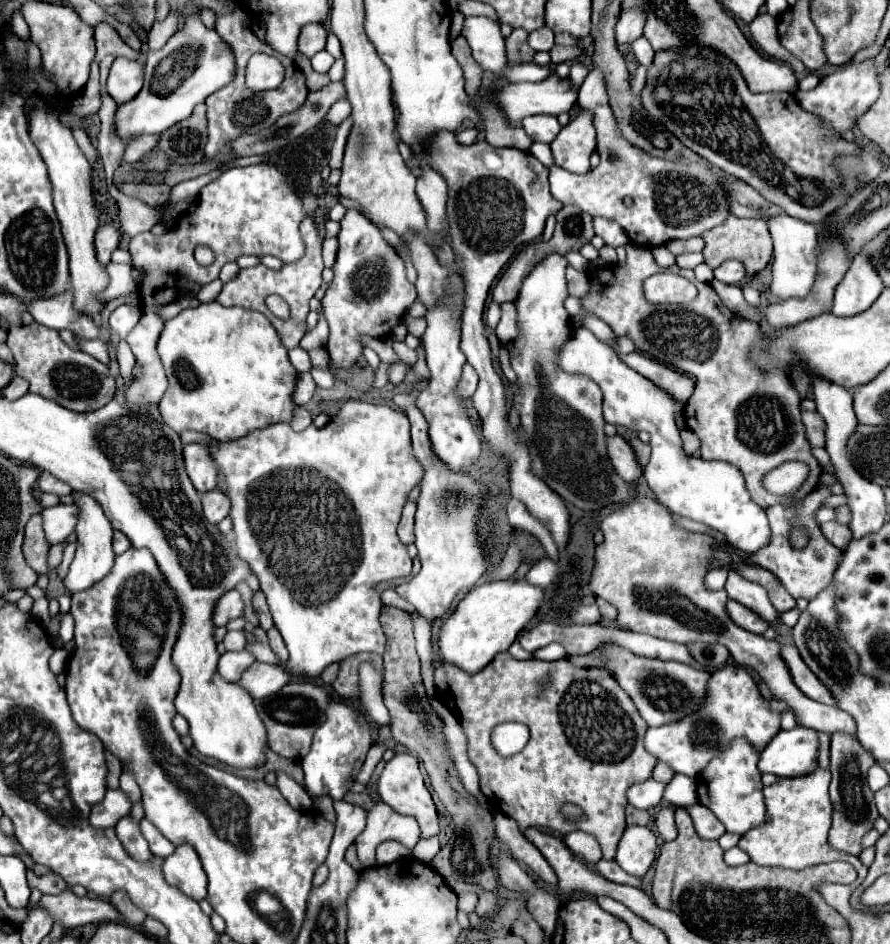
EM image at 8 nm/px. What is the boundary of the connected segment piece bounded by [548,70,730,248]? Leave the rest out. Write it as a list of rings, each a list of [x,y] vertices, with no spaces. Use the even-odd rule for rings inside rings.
[[[590,70],[586,76],[578,92],[578,106],[592,114],[600,164],[584,176],[568,174],[562,168],[550,168],[550,192],[558,202],[564,198],[562,206],[578,206],[592,218],[602,216],[618,222],[628,234],[630,244],[642,248],[656,248],[674,238],[702,236],[702,232],[726,222],[730,216],[728,190],[706,164],[656,158],[626,142],[610,110],[600,70]],[[624,196],[634,200],[630,208],[622,204]]]

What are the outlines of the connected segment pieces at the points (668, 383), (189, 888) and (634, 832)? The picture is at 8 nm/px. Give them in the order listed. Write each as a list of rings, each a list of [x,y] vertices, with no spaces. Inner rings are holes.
[[[617,345],[613,349],[620,356],[620,360],[624,364],[628,364],[630,368],[634,368],[642,376],[650,378],[658,386],[664,386],[664,390],[670,392],[670,394],[674,394],[674,398],[678,398],[680,402],[686,402],[692,396],[692,392],[694,392],[694,380],[688,374],[676,372],[676,370],[668,370],[664,364],[658,364],[656,360],[650,360],[650,358],[642,356],[640,352],[620,354],[617,350]]]
[[[190,844],[176,846],[174,854],[164,858],[162,872],[166,882],[182,890],[186,896],[196,900],[206,898],[206,872]]]
[[[626,826],[618,844],[616,862],[632,876],[644,876],[656,858],[656,836],[646,826]]]

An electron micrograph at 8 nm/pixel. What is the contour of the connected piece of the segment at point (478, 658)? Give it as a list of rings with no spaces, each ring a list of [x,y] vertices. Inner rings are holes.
[[[500,580],[472,588],[442,622],[438,632],[438,654],[442,662],[454,664],[468,674],[480,672],[498,652],[506,652],[518,632],[530,622],[544,598],[542,588],[526,580]]]

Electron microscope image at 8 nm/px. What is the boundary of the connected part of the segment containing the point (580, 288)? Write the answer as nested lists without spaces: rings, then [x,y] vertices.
[[[568,266],[566,268],[566,280],[568,280],[568,294],[570,296],[584,298],[588,294],[590,286],[588,286],[588,276],[584,272],[578,272],[572,266]]]

